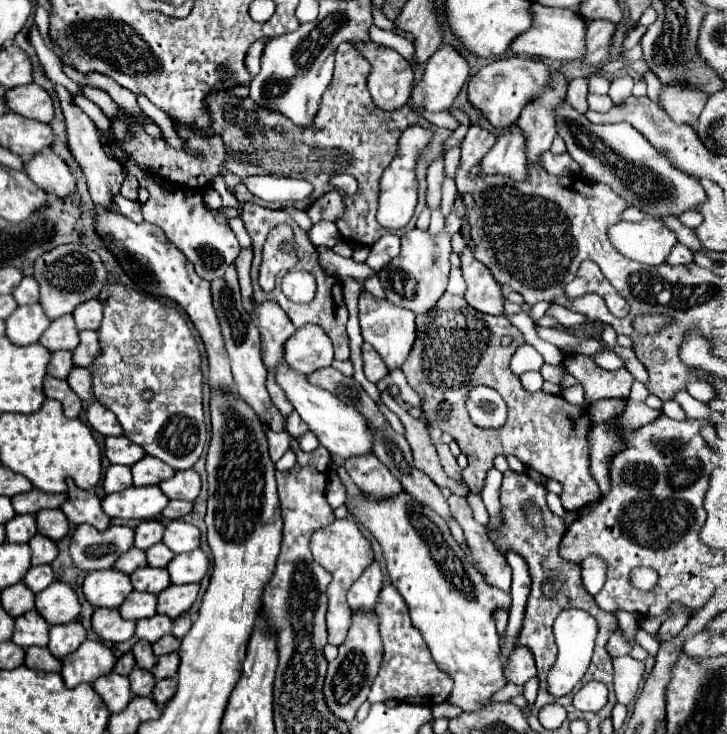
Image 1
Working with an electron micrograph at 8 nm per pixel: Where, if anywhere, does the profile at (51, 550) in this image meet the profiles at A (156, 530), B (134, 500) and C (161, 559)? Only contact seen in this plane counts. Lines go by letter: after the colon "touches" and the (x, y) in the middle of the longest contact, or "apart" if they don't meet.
A: apart
B: apart
C: apart

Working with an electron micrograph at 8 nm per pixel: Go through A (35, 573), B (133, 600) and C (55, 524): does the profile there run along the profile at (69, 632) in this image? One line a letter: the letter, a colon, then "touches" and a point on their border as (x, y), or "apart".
A: apart
B: apart
C: apart

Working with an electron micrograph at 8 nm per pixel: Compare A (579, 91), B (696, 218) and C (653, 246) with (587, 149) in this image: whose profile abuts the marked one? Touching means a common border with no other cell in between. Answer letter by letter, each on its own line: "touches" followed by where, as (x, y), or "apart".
A: touches (574, 108)
B: touches (689, 210)
C: touches (653, 217)

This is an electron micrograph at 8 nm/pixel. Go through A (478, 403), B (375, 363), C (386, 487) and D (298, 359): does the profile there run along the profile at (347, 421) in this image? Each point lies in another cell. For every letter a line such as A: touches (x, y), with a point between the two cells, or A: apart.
A: apart
B: apart
C: touches (358, 455)
D: touches (295, 369)

